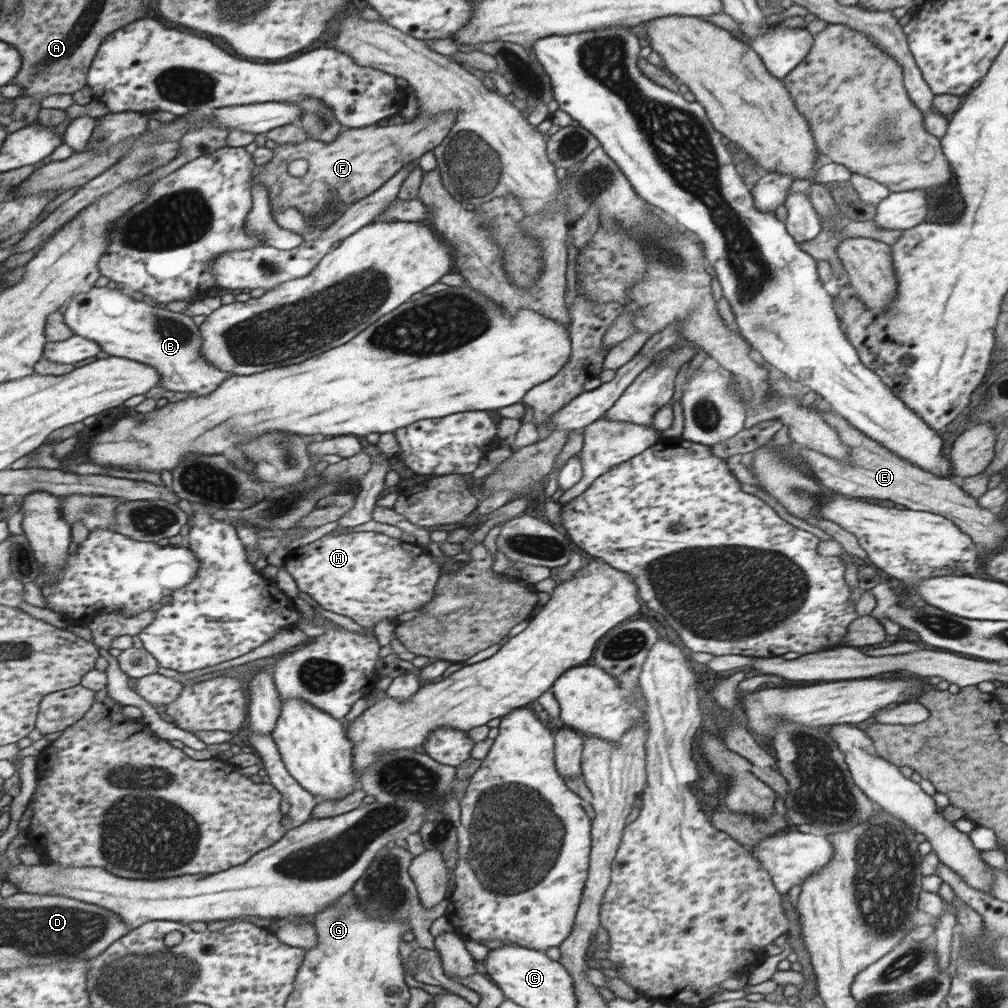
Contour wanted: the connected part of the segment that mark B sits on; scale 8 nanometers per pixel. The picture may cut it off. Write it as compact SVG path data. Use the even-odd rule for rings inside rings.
M93 287L90 292L76 294L61 309L64 323L74 334L98 342L109 356L128 358L158 370L164 384L160 388L172 392L188 392L188 396L206 397L214 393L232 374L214 367L202 357L202 333L184 313L151 306L145 301L132 300L119 289Z

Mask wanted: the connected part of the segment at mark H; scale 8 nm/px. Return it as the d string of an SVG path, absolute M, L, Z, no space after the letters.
M380 532L327 534L302 548L288 551L285 568L300 592L311 596L324 610L352 618L372 629L375 624L419 610L432 600L442 572L426 548L389 538Z

